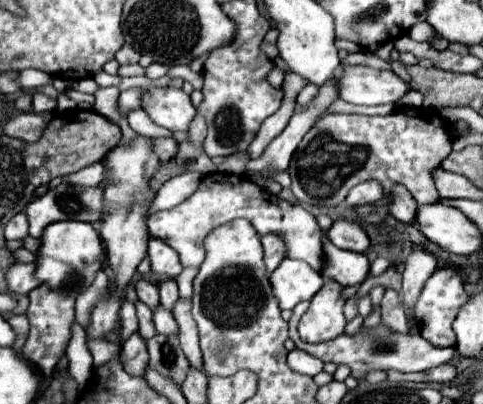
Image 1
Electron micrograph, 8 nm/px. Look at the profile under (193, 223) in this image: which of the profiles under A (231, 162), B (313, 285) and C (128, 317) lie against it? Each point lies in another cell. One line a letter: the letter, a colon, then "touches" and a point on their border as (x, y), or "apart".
A: touches (232, 173)
B: touches (306, 262)
C: apart

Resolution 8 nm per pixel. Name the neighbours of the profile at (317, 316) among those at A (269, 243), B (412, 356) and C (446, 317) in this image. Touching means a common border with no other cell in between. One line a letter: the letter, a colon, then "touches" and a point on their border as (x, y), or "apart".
A: apart
B: touches (305, 340)
C: apart

